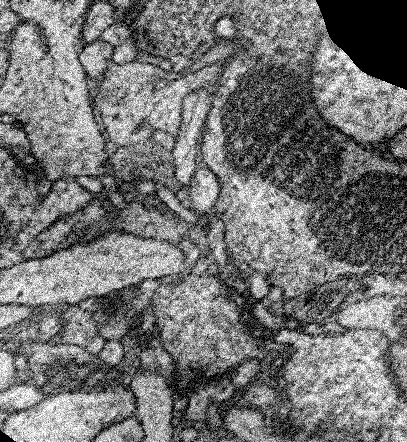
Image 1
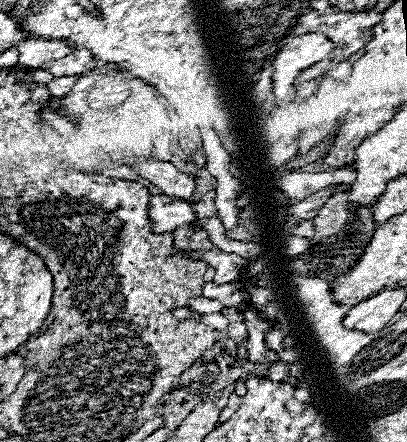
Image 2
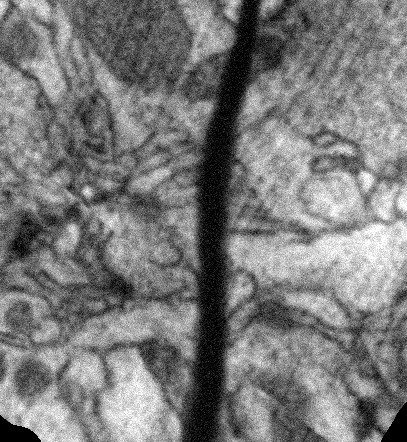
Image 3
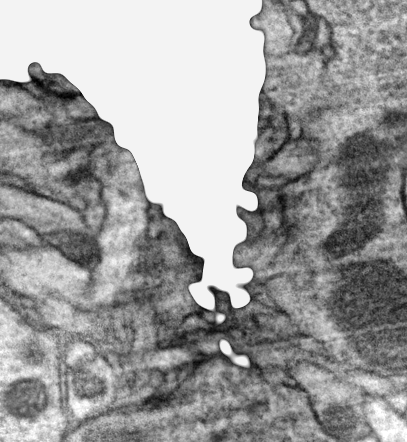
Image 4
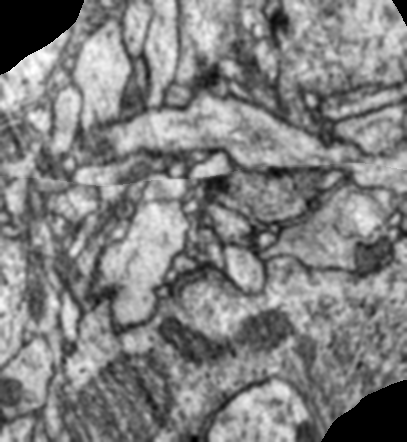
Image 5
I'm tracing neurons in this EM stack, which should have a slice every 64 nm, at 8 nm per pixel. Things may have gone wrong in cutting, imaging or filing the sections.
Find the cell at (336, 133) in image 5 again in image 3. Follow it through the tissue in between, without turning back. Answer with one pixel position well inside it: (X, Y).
(313, 300)

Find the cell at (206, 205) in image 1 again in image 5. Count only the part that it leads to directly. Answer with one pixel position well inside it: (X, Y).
(244, 268)

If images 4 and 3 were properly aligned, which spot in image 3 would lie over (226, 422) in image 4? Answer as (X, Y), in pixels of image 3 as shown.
(10, 172)

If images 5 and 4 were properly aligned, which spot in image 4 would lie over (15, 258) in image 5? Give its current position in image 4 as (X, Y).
(215, 370)

